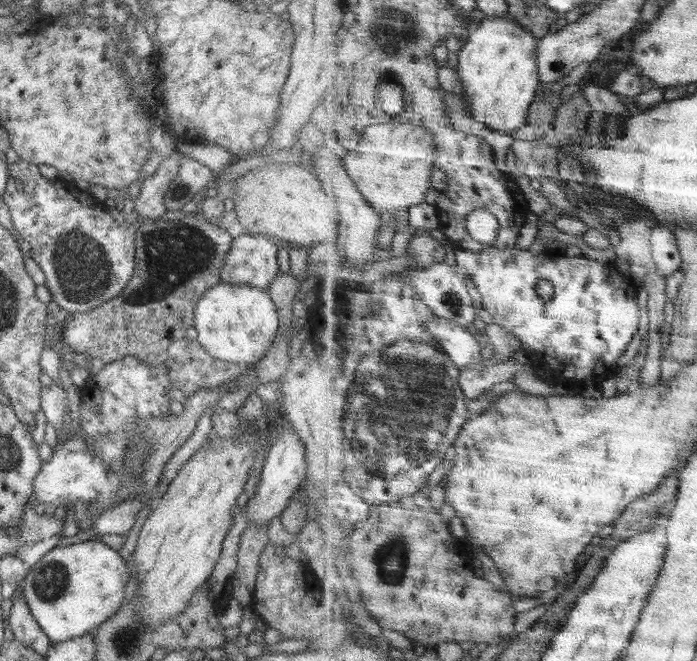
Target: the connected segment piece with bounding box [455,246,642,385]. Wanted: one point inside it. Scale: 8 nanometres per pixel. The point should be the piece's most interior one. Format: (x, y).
(583, 331)

